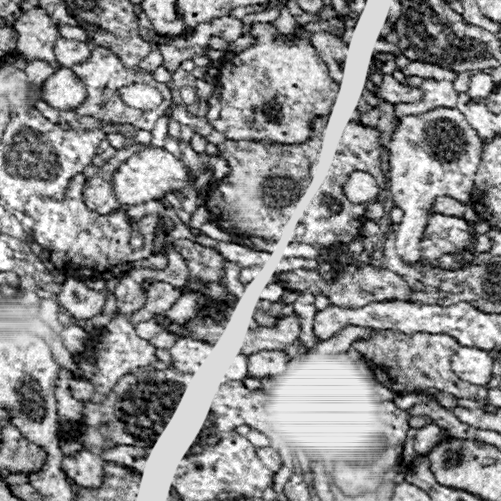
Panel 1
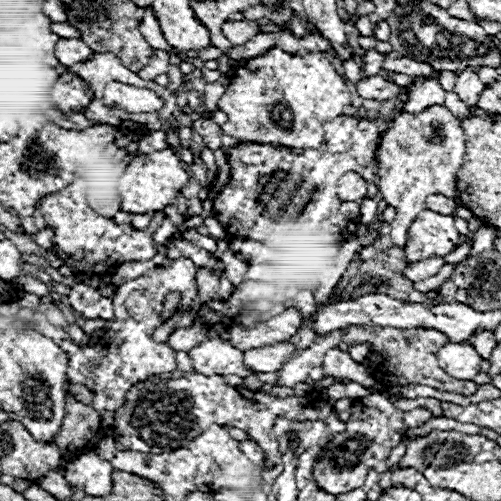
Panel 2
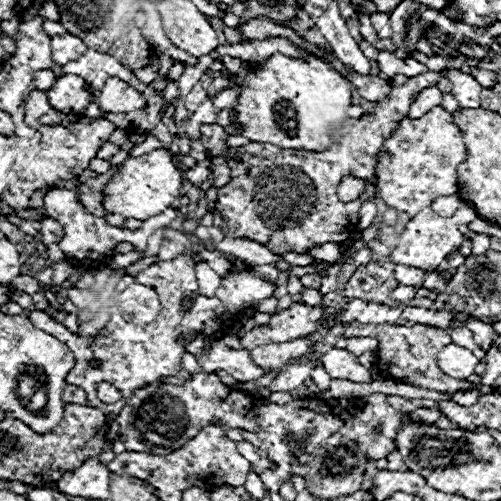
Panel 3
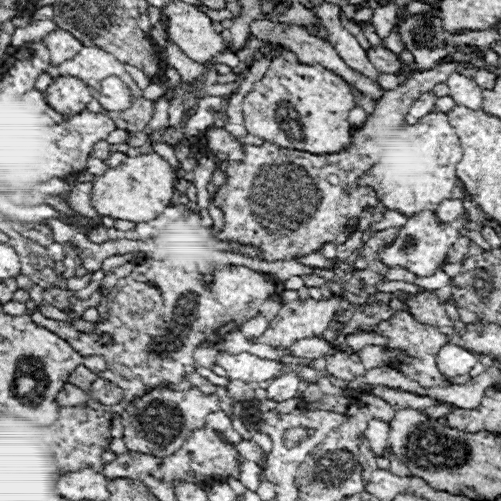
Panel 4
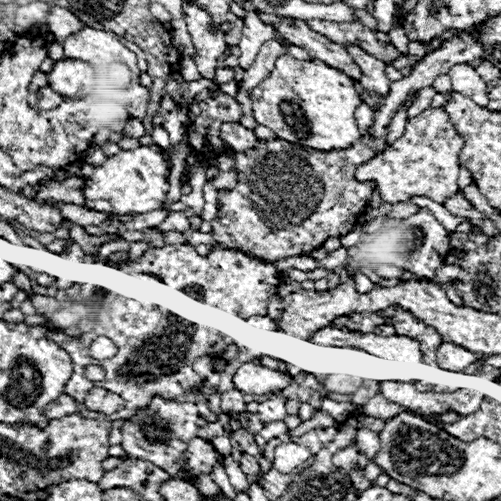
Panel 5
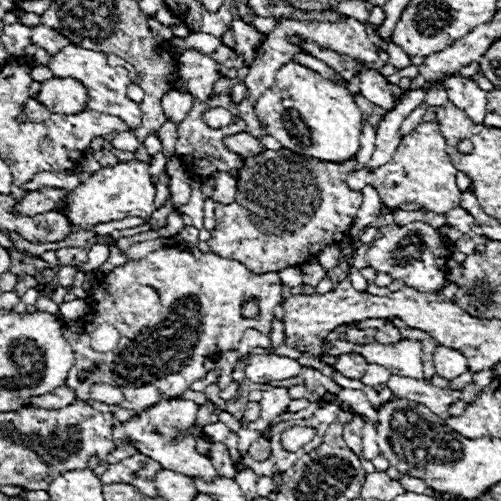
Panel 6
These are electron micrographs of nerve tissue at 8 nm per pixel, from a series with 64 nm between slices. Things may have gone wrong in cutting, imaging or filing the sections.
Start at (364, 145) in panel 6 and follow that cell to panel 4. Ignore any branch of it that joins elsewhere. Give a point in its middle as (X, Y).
(358, 118)

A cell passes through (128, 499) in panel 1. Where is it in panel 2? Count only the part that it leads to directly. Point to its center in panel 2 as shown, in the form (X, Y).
(131, 498)

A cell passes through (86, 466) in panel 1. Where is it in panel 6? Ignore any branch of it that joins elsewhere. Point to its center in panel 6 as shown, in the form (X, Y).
(75, 489)

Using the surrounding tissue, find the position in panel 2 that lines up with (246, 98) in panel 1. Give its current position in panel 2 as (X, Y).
(253, 101)

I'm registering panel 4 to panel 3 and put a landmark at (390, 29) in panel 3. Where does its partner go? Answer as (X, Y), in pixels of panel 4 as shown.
(390, 29)

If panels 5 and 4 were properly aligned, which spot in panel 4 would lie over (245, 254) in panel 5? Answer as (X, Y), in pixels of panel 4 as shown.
(242, 261)

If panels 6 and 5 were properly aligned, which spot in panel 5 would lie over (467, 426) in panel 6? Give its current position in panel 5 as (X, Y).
(465, 432)

